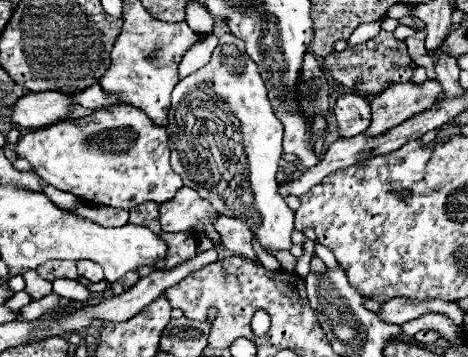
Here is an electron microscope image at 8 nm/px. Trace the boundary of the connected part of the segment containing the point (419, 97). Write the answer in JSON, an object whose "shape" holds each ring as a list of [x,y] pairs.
{"shape":[[[427,80],[425,84],[391,84],[379,96],[371,100],[373,120],[365,136],[381,136],[389,132],[403,120],[425,112],[441,96],[441,84],[437,80]]]}

